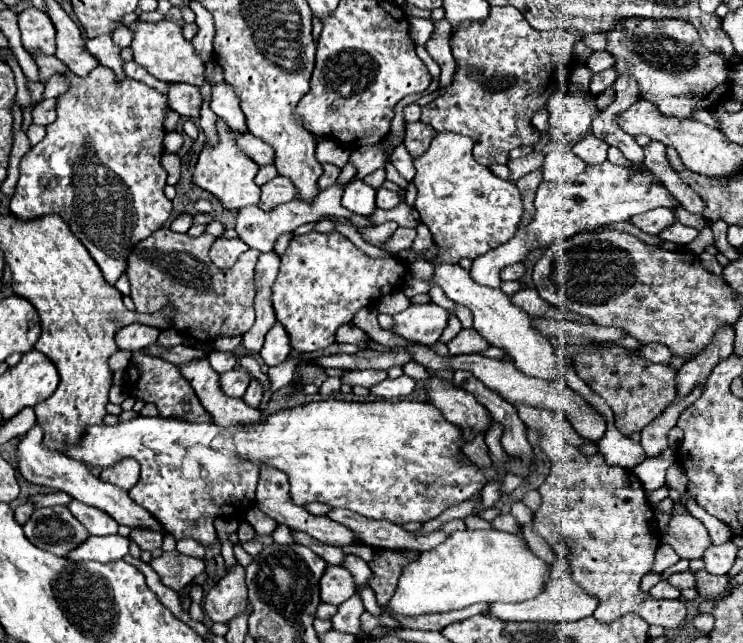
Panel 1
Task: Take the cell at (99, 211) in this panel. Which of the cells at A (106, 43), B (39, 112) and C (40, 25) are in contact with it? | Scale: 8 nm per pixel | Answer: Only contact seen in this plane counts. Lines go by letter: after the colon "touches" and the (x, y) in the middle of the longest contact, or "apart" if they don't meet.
A: touches (113, 74)
B: touches (56, 114)
C: touches (44, 54)

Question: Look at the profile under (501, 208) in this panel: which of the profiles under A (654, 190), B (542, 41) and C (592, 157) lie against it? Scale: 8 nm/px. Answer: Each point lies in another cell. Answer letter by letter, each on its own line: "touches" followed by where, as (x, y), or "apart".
A: touches (498, 245)
B: touches (472, 147)
C: apart

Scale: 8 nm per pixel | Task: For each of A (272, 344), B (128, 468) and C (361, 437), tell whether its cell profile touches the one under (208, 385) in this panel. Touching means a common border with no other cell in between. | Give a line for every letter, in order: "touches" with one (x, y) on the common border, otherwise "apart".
A: apart
B: apart
C: touches (237, 425)

